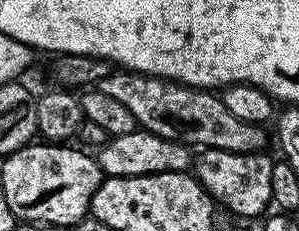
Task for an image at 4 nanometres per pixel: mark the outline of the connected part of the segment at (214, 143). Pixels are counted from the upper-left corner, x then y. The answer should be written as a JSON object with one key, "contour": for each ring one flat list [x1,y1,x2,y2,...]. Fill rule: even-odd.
{"contour":[[114,70,94,88,126,106,143,131,187,144,196,150,213,148,223,152,264,152,268,136,270,140,269,129,264,124,251,124,230,114,221,97,207,88,191,88,178,80,163,80,155,74,127,70]]}

